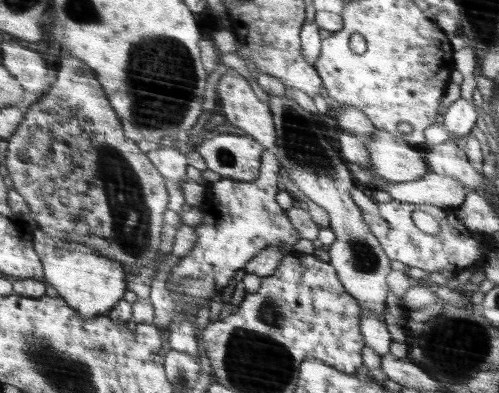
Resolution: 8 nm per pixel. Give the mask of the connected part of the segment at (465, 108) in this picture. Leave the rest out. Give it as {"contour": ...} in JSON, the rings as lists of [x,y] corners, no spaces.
{"contour":[[[462,97],[458,98],[446,111],[442,124],[452,134],[452,138],[464,138],[471,133],[472,128],[481,125],[478,109],[473,102],[468,102]]]}

